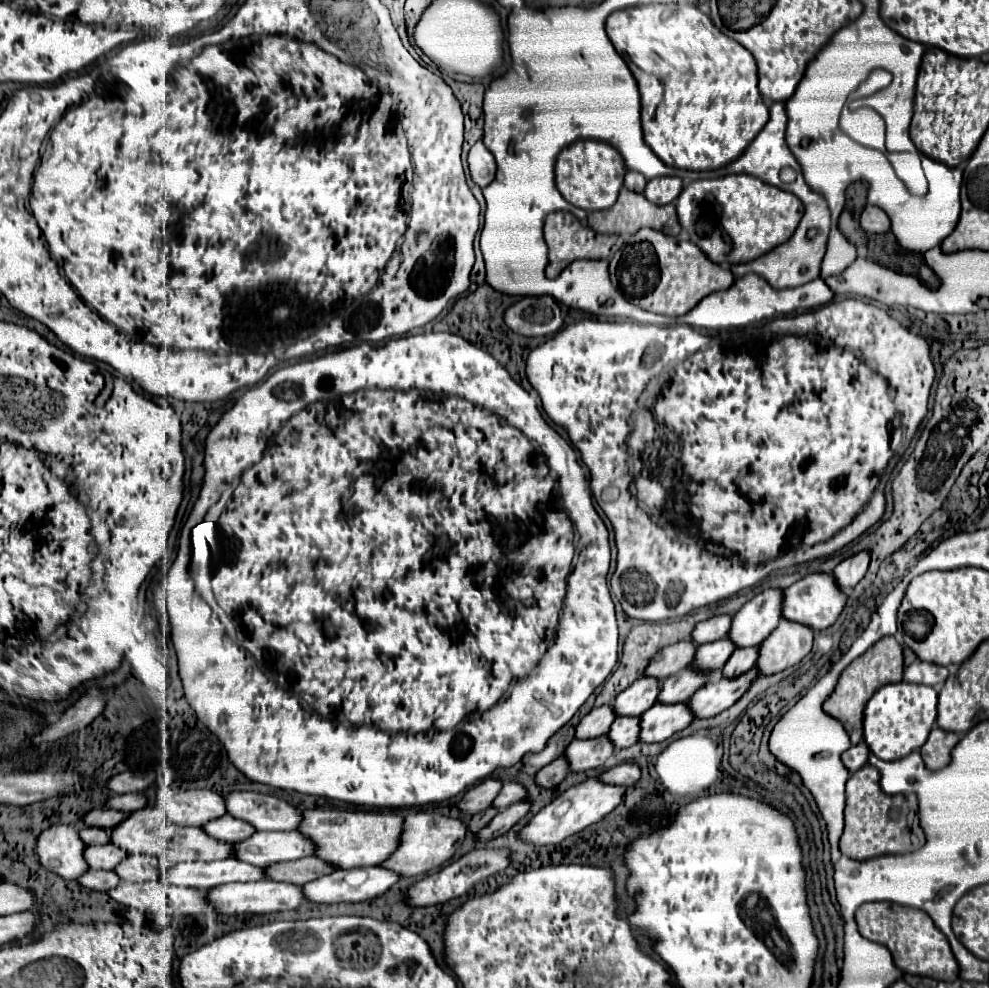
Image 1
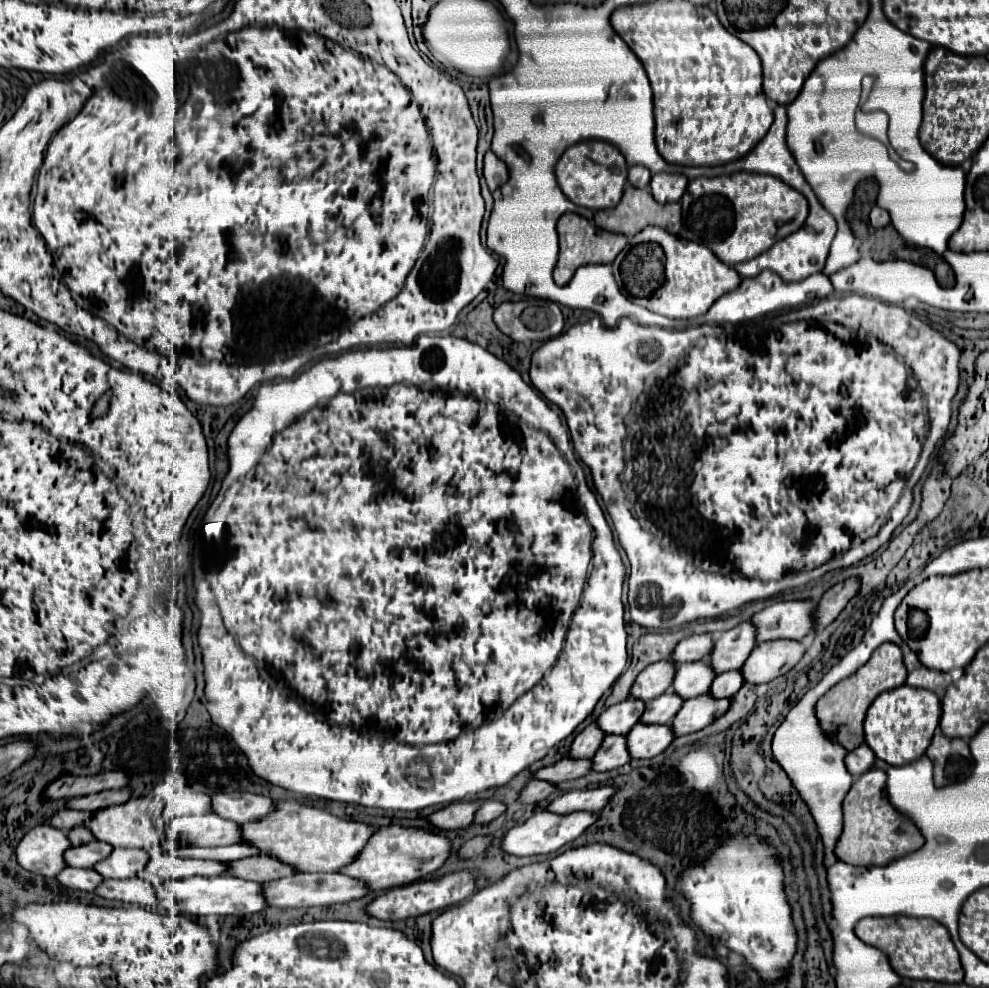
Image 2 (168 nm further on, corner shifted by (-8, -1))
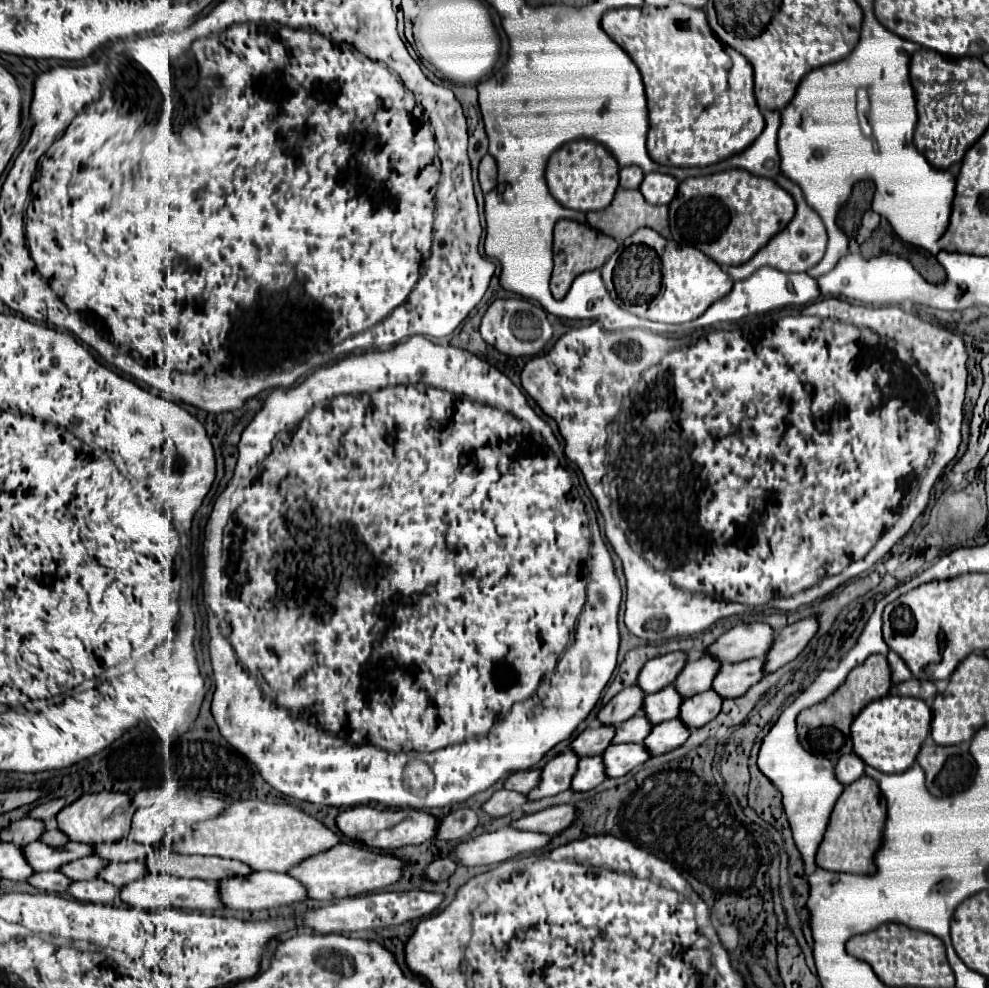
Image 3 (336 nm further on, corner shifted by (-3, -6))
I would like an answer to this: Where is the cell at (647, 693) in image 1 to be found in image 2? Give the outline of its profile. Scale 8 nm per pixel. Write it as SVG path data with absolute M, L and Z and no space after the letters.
M625 700L615 706L609 706L599 718L597 726L609 734L627 734L641 718L645 704L641 700Z

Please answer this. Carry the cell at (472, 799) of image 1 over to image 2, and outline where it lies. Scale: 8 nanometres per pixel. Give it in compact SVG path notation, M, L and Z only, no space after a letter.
M457 802L453 806L433 812L431 816L427 816L427 820L433 824L433 828L437 828L441 832L461 830L473 822L473 814L479 806L481 806L479 802Z

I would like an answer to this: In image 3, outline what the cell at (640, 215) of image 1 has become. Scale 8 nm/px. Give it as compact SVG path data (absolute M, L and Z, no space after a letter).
M618 189L610 207L586 213L586 219L590 227L614 239L626 239L640 227L650 227L664 237L670 235L668 207L646 203L638 189Z

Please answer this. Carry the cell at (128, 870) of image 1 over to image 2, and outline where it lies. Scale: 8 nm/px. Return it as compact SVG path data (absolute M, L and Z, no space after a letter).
M113 848L109 858L97 862L93 870L97 870L105 878L133 878L141 868L145 868L149 854L145 850L133 848Z

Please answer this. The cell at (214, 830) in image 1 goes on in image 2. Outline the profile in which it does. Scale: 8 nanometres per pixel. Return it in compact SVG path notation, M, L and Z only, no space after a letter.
M217 814L183 816L175 828L181 840L189 846L229 846L237 844L241 838L239 824L229 822Z

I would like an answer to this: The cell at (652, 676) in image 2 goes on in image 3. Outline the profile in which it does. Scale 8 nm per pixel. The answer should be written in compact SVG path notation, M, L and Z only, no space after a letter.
M638 685L626 687L608 705L604 705L600 709L598 721L604 723L604 725L616 725L616 723L628 721L630 717L642 713L644 697L646 697L646 693Z

